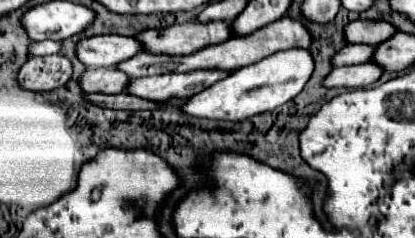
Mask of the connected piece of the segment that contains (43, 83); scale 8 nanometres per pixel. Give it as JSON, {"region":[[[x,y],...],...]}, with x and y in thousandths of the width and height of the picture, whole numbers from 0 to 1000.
{"region":[[[149,227],[72,244],[43,303],[43,353],[72,387],[145,370],[173,319],[169,252]]]}

